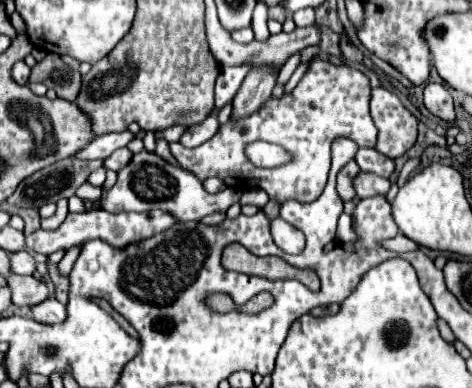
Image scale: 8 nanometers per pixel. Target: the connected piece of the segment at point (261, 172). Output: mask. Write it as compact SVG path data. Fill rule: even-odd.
M312 59L308 71L300 79L294 91L282 99L266 101L266 105L240 123L224 123L218 133L196 149L186 149L180 143L170 143L170 151L176 161L196 173L200 181L208 177L222 179L228 187L246 191L252 187L264 189L270 197L278 197L278 203L296 199L308 203L320 197L326 187L330 169L330 143L334 137L350 137L360 147L374 147L376 127L368 109L370 83L368 77L348 65L334 65L322 59ZM254 141L268 141L284 147L290 153L290 163L264 169L256 167L246 157L246 145Z

